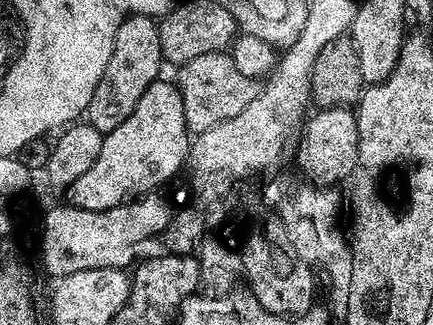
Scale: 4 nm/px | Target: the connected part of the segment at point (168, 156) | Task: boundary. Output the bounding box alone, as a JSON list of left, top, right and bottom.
[67,80,190,212]

